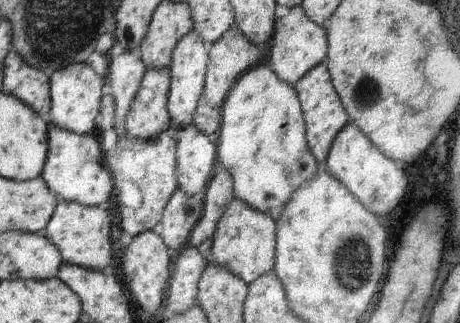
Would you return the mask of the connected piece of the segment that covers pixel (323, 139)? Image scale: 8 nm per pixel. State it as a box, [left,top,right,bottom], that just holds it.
[295,63,351,167]

